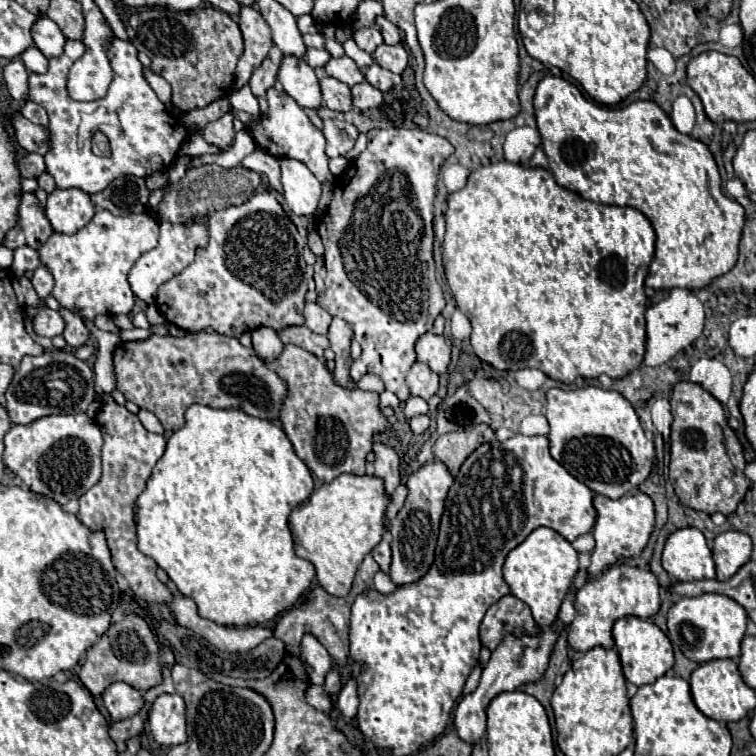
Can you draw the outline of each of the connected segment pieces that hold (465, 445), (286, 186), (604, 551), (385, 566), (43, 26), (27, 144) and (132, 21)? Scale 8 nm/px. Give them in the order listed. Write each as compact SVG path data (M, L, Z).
M477 425L471 431L451 431L441 435L435 445L433 445L433 453L437 459L445 461L445 465L449 467L449 471L455 475L459 471L459 467L463 465L463 461L483 443L493 441L495 439L495 431L489 425Z
M281 159L279 165L281 165L283 197L289 209L295 215L311 217L317 211L317 203L321 199L321 183L307 169L307 165L297 159Z
M641 491L627 493L619 499L609 499L609 497L603 497L603 495L595 495L593 505L597 509L597 523L593 527L593 535L595 535L597 545L595 545L595 551L591 553L589 573L597 575L605 567L613 565L615 561L637 557L645 549L645 545L651 537L651 531L655 527L655 509L653 509L651 497L641 493Z
M385 539L373 549L373 559L379 563L381 571L389 573L389 565L391 565L391 549L389 549L389 543L387 543Z
M41 15L37 19L37 23L33 25L33 33L31 35L33 35L35 45L41 49L41 53L45 57L59 57L63 53L65 35L57 27L57 23L51 21L49 17Z
M17 113L11 119L11 125L15 129L15 139L17 143L25 149L25 151L37 151L37 153L45 153L45 149L49 149L49 129L31 123L29 119L25 119L21 113Z
M207 5L199 11L175 11L153 7L133 13L127 21L129 41L151 59L151 71L161 75L173 87L173 105L187 113L227 97L233 91L233 73L243 55L243 37L239 25L227 15Z

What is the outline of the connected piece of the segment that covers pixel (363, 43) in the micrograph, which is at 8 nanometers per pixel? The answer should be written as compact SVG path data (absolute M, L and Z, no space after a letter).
M375 25L357 29L357 31L353 33L353 39L355 39L355 43L357 43L361 49L365 49L367 53L373 53L375 47L383 43L383 37L381 37L381 33L379 33L379 29L377 29Z

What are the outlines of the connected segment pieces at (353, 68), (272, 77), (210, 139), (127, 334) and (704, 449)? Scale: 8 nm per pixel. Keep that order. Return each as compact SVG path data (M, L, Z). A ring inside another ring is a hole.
M347 55L339 57L339 59L331 57L331 61L325 65L325 71L329 77L335 77L335 79L347 83L349 87L353 87L365 79L361 69L357 67L357 63L353 59L349 59Z
M267 57L261 63L261 67L253 71L253 75L249 79L249 87L255 97L265 97L265 89L269 89L269 85L275 85L275 81L277 81L277 67Z
M225 113L221 119L211 121L203 129L203 139L211 145L217 145L221 151L227 151L231 141L233 141L233 115Z
M131 329L131 331L121 331L121 341L143 341L151 335L151 329Z
M681 381L673 387L671 393L671 463L669 463L669 479L675 487L679 501L695 511L705 511L709 515L723 513L731 515L737 505L743 501L745 493L751 487L751 481L745 483L745 457L741 443L735 431L727 425L727 417L723 405L701 385ZM729 477L737 483L737 491L731 497L725 497L719 491L719 481Z

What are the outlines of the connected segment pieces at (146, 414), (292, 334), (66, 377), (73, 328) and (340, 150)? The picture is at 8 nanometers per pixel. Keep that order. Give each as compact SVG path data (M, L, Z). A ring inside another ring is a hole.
M141 409L139 411L139 419L141 419L141 423L145 425L145 429L149 429L151 433L163 433L163 427L161 427L161 423L159 423L159 419L151 413L151 411L145 411L145 409Z
M301 325L301 327L285 327L285 329L277 331L277 335L279 335L279 339L283 343L299 345L299 347L307 349L309 353L317 355L317 357L323 357L323 351L329 347L329 341L327 341L325 335L317 335L311 329L307 329L305 325Z
M49 349L37 357L23 357L19 371L5 391L5 407L13 423L33 423L45 415L59 413L85 413L87 405L95 399L95 375L93 369L73 357L73 353Z
M61 307L59 313L61 313L61 317L65 319L63 337L65 337L67 345L71 345L71 347L81 347L81 345L85 345L87 339L89 339L89 329L85 327L83 319L77 317L75 313L71 313L71 311L65 309L65 307Z
M325 119L323 133L327 139L327 157L339 157L351 151L359 135L359 131L351 123L337 119Z

